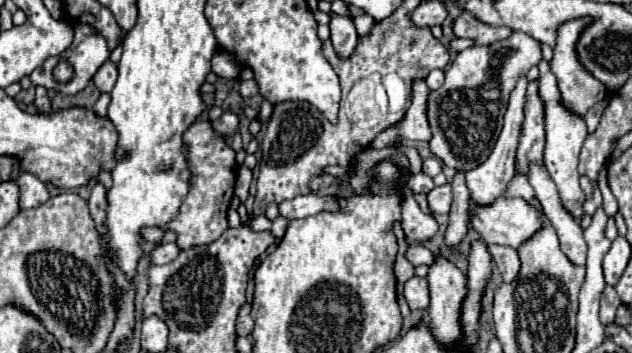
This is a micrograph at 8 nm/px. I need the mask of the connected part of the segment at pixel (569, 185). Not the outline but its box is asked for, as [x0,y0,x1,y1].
[538,60,588,218]

